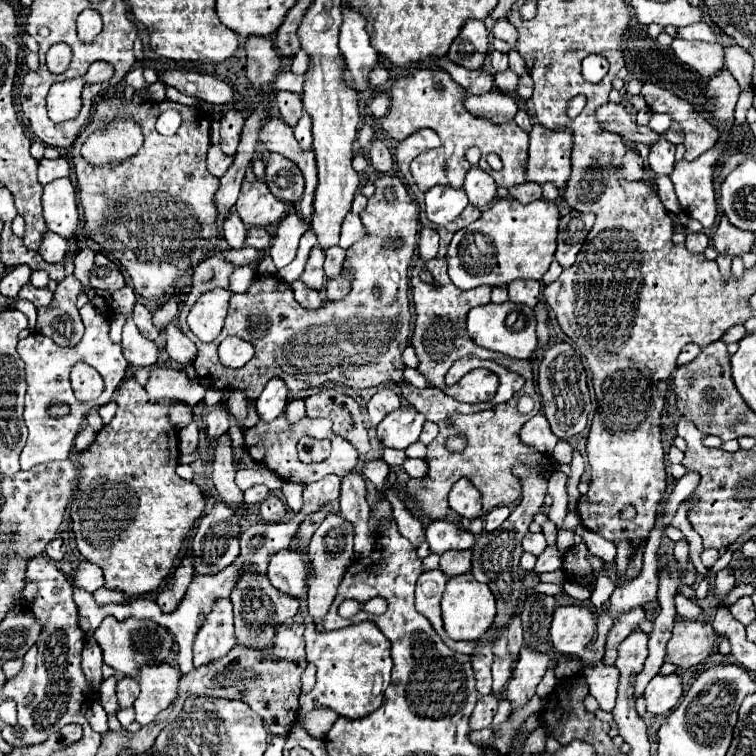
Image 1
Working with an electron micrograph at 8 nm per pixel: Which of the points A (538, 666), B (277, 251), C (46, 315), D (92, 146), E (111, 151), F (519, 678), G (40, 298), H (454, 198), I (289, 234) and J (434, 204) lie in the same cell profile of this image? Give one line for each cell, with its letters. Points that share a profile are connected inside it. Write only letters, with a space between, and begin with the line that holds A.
A F
B I
C
D E
G
H J

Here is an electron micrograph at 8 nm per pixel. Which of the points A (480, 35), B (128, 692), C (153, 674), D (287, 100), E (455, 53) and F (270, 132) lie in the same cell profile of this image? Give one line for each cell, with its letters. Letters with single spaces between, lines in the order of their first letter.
A E
B
C
D
F

